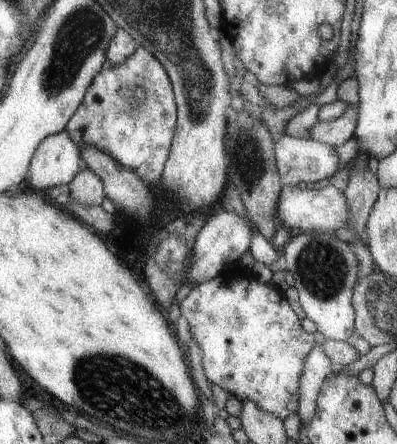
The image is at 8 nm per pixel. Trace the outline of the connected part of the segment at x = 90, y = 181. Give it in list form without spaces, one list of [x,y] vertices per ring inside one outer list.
[[[89,168],[80,170],[75,180],[69,182],[69,188],[70,198],[84,206],[100,205],[107,197],[103,179]]]

